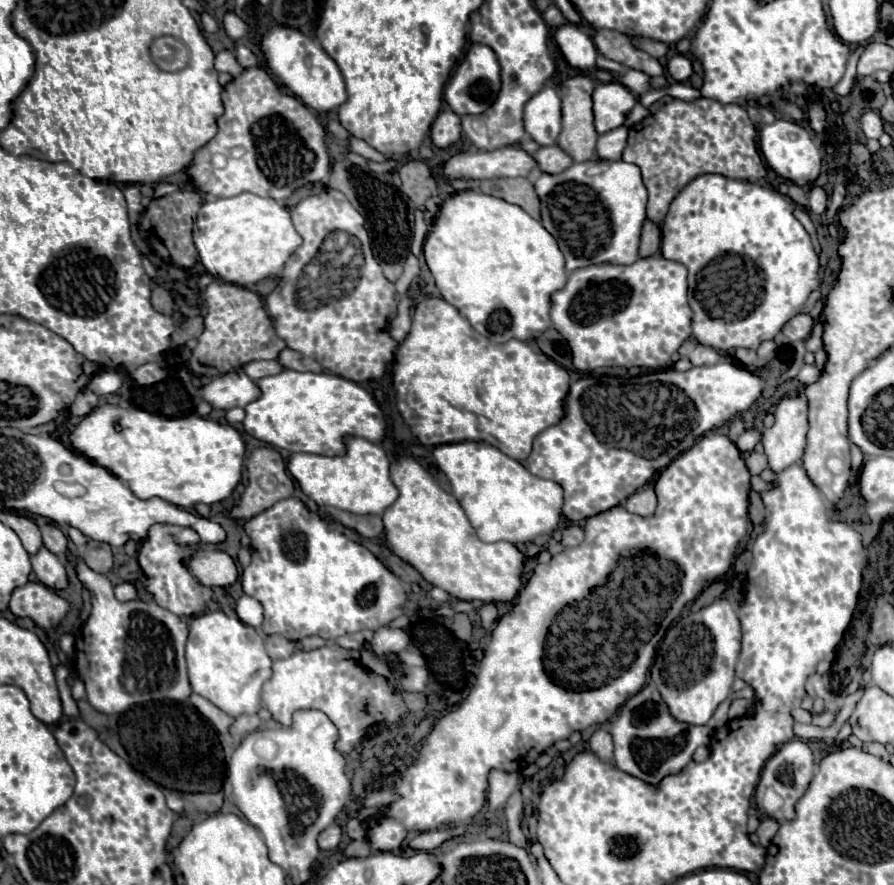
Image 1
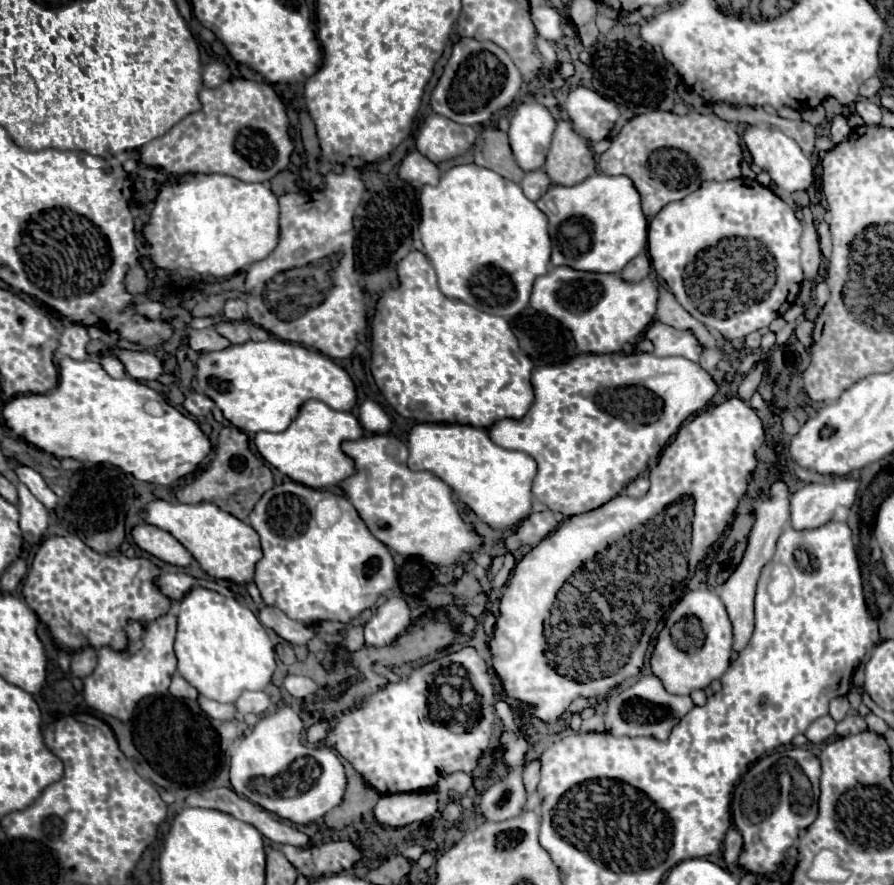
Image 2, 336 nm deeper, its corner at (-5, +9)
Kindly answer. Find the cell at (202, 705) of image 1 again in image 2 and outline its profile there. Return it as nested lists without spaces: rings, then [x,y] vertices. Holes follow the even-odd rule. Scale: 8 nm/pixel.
[[[175,674],[175,676],[173,676],[173,682],[171,682],[169,692],[171,692],[173,696],[177,696],[177,698],[193,698],[193,700],[195,700],[195,698],[199,696],[197,688],[193,688],[181,674]]]

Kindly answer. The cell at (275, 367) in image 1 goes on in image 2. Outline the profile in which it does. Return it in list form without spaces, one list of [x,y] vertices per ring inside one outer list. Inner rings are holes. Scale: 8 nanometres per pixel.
[[[203,328],[189,332],[189,346],[197,352],[217,352],[231,346],[231,342],[221,336],[215,328]]]

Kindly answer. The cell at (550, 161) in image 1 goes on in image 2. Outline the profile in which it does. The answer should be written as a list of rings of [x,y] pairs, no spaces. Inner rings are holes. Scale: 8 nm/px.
[[[531,170],[525,174],[521,188],[525,192],[525,196],[533,202],[537,202],[537,198],[541,198],[541,194],[545,194],[545,190],[551,186],[551,178],[547,176],[545,170]]]

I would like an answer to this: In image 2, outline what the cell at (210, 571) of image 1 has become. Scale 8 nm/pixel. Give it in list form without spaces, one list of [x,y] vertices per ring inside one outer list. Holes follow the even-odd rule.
[[[141,524],[133,528],[133,540],[141,550],[173,566],[189,566],[195,560],[179,540],[175,540],[165,530],[159,530],[157,526]]]

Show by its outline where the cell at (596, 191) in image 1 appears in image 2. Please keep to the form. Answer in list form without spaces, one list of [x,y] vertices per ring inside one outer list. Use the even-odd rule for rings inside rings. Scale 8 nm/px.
[[[595,172],[575,186],[551,184],[537,200],[537,208],[549,218],[553,266],[573,266],[575,270],[589,272],[621,272],[647,244],[647,218],[641,210],[641,196],[627,176]]]

